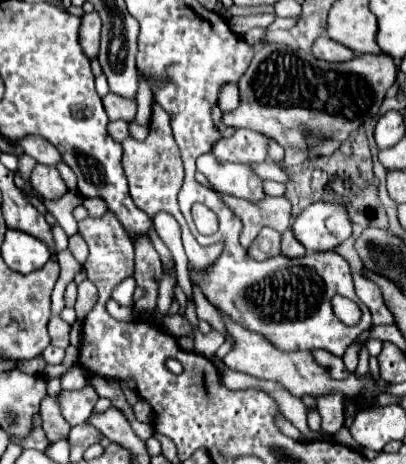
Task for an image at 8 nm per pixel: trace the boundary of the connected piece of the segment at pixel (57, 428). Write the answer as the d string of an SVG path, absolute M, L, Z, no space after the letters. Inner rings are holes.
M51 396L43 398L43 402L41 402L41 418L43 418L43 430L45 430L47 438L49 438L49 442L57 442L61 438L67 438L71 426L61 416L61 410L57 410L55 398L51 398Z

